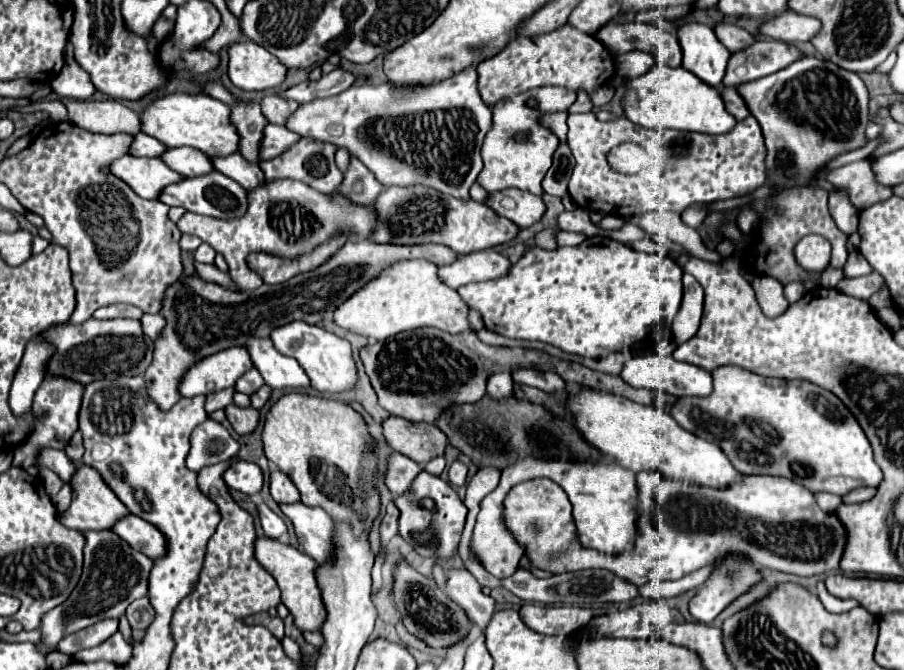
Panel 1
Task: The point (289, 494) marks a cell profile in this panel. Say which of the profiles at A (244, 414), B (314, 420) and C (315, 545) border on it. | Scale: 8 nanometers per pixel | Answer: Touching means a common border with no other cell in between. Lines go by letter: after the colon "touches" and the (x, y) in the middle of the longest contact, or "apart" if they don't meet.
A: apart
B: touches (291, 481)
C: touches (289, 503)

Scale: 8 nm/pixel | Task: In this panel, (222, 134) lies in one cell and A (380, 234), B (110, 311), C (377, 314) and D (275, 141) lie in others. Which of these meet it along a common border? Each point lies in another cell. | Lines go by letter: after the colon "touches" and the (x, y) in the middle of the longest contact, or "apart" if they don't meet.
A: apart
B: apart
C: apart
D: apart

